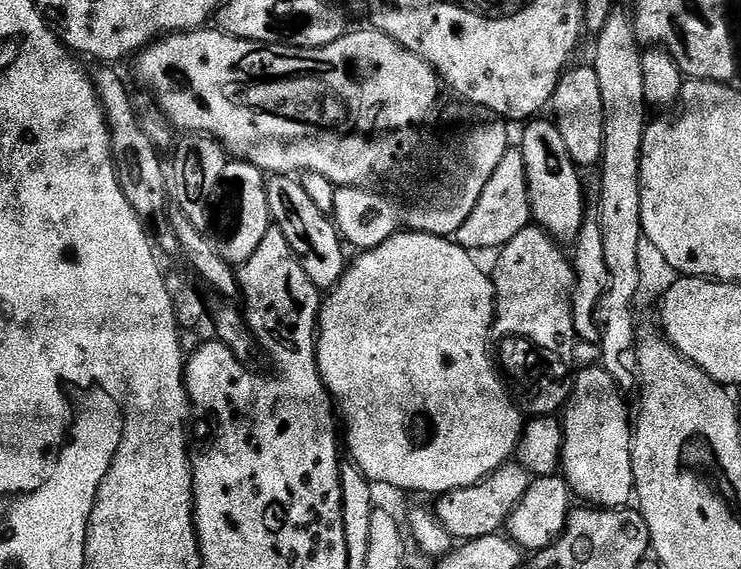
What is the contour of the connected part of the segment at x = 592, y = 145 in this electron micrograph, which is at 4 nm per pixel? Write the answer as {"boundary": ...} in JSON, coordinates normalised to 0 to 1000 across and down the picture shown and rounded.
{"boundary":[[[772,116],[762,125],[745,167],[742,204],[753,236],[758,236],[758,250],[764,250],[764,264],[779,295],[784,299],[803,297],[810,286],[815,262],[812,156],[807,146],[807,130],[803,120]]]}

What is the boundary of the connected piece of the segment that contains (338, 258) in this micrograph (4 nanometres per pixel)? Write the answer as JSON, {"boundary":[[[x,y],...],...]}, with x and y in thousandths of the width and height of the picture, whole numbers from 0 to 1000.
{"boundary":[[[367,306],[360,311],[359,348],[367,394],[378,401],[381,411],[386,411],[386,425],[391,425],[408,475],[413,475],[413,489],[418,489],[426,506],[445,510],[464,487],[467,469],[467,431],[459,420],[447,378],[429,369],[429,362],[424,362],[424,353],[414,344],[413,334],[408,334],[404,315],[389,306]]]}

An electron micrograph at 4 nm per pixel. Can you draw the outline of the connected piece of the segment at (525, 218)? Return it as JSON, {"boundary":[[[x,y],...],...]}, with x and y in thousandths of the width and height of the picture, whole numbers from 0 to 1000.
{"boundary":[[[688,264],[677,278],[677,285],[672,285],[661,320],[656,320],[656,334],[650,334],[650,348],[645,348],[640,369],[634,369],[634,383],[623,390],[613,420],[633,443],[648,446],[652,436],[679,436],[688,425],[688,418],[698,415],[718,392],[718,357],[713,339],[707,272],[700,264]]]}

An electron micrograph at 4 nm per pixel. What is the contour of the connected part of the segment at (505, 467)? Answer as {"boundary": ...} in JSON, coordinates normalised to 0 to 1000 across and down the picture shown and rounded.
{"boundary":[[[687,812],[672,819],[656,838],[646,844],[640,854],[614,858],[606,865],[592,866],[586,898],[590,910],[602,924],[610,940],[611,951],[630,953],[671,940],[684,923],[688,903],[704,882],[710,861],[718,852],[719,838],[714,826],[700,812]]]}

